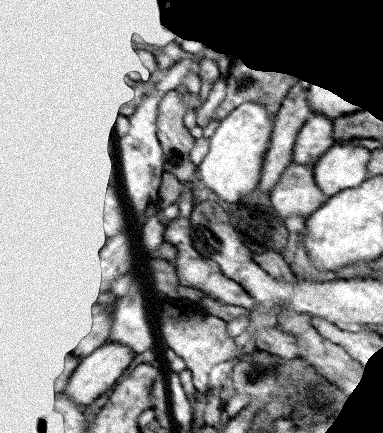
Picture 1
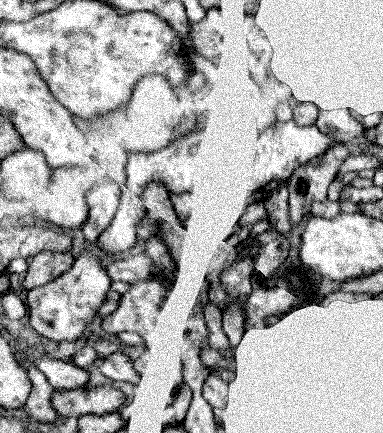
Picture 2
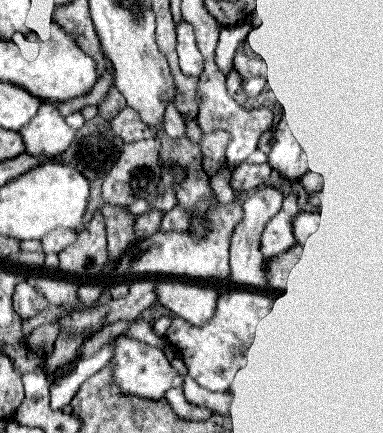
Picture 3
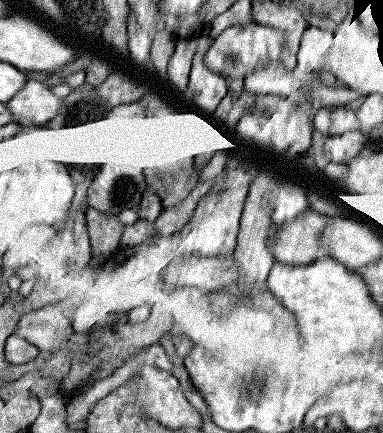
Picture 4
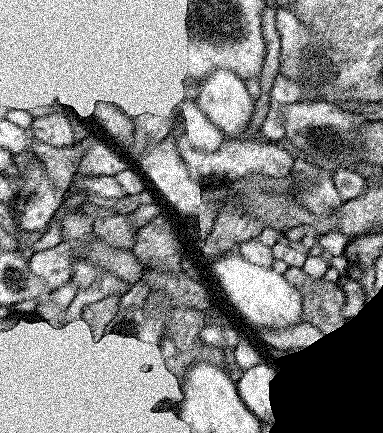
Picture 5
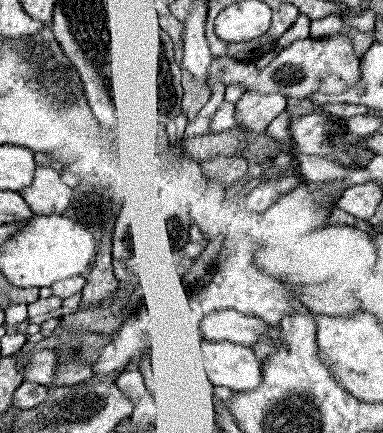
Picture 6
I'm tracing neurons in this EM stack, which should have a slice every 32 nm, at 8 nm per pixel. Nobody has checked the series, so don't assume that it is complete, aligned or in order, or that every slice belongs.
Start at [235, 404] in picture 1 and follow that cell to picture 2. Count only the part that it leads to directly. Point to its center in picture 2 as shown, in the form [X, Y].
[117, 368]

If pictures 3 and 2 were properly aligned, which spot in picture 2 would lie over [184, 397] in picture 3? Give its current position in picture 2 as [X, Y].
[182, 8]

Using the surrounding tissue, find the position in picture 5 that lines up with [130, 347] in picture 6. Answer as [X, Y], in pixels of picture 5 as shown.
[251, 155]

